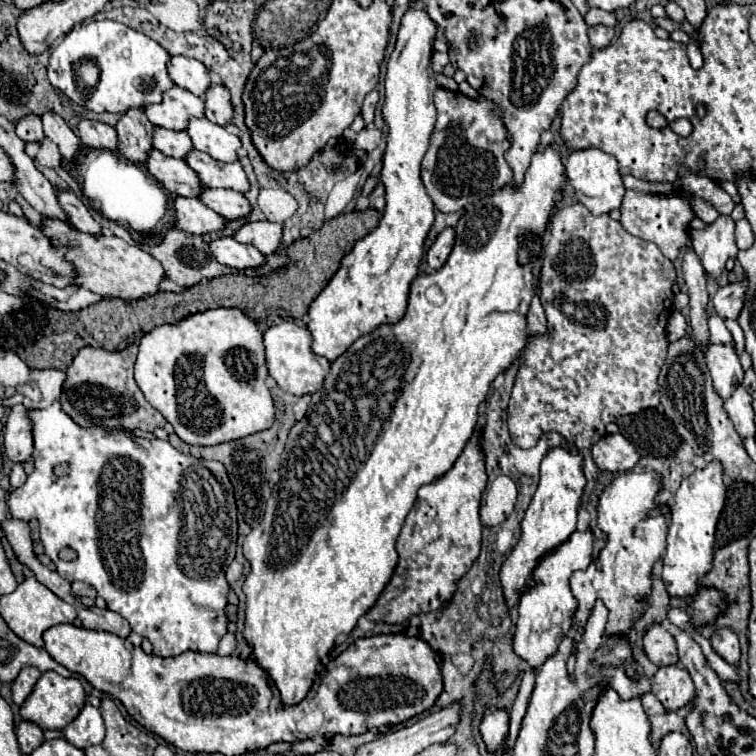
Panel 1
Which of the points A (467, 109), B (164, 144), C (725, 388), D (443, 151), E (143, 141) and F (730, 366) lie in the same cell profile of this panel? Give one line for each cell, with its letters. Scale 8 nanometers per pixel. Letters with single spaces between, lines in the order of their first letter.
A D
B
C F
E

